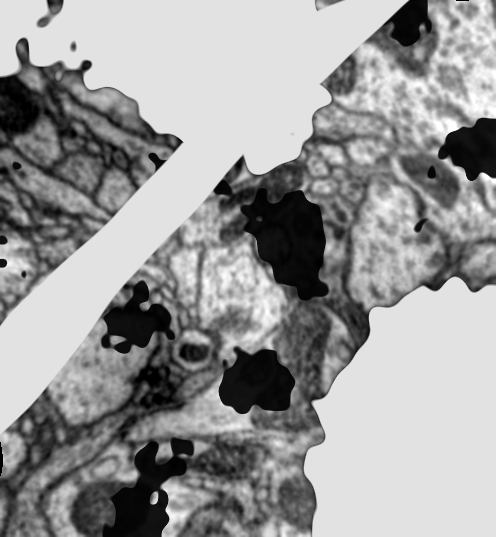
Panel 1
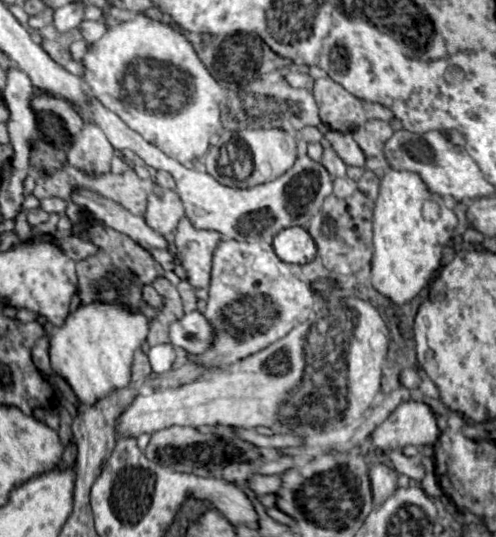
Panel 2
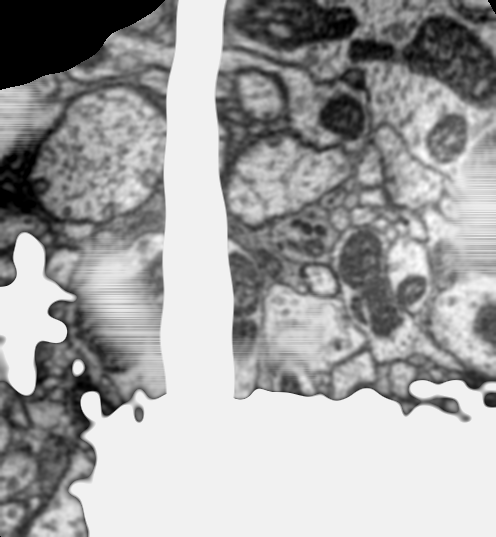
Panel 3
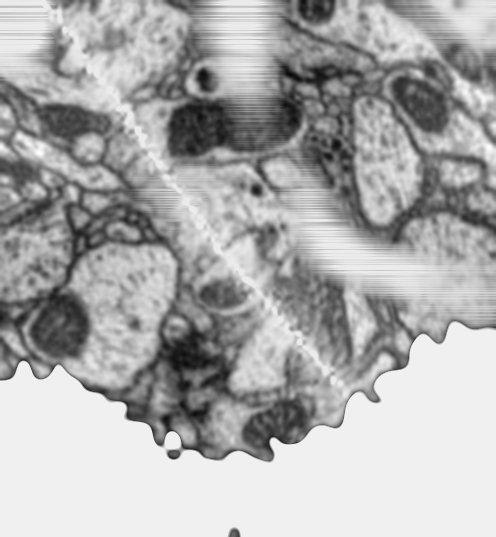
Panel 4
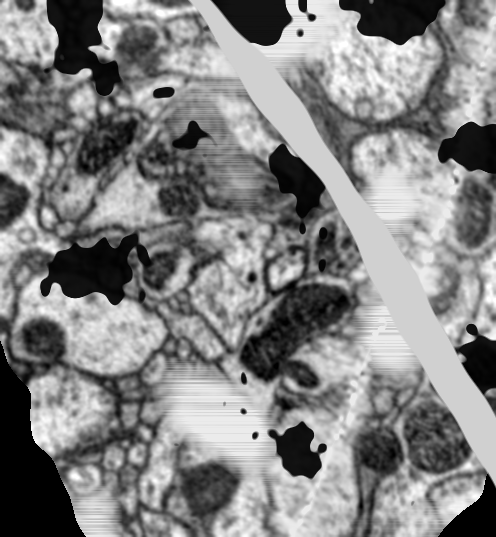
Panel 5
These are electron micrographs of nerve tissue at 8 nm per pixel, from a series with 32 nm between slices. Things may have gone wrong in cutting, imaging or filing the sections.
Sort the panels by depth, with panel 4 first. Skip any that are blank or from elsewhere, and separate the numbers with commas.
4, 5, 3, 1, 2

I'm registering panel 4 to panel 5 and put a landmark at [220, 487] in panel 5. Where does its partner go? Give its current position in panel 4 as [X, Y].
[66, 113]

